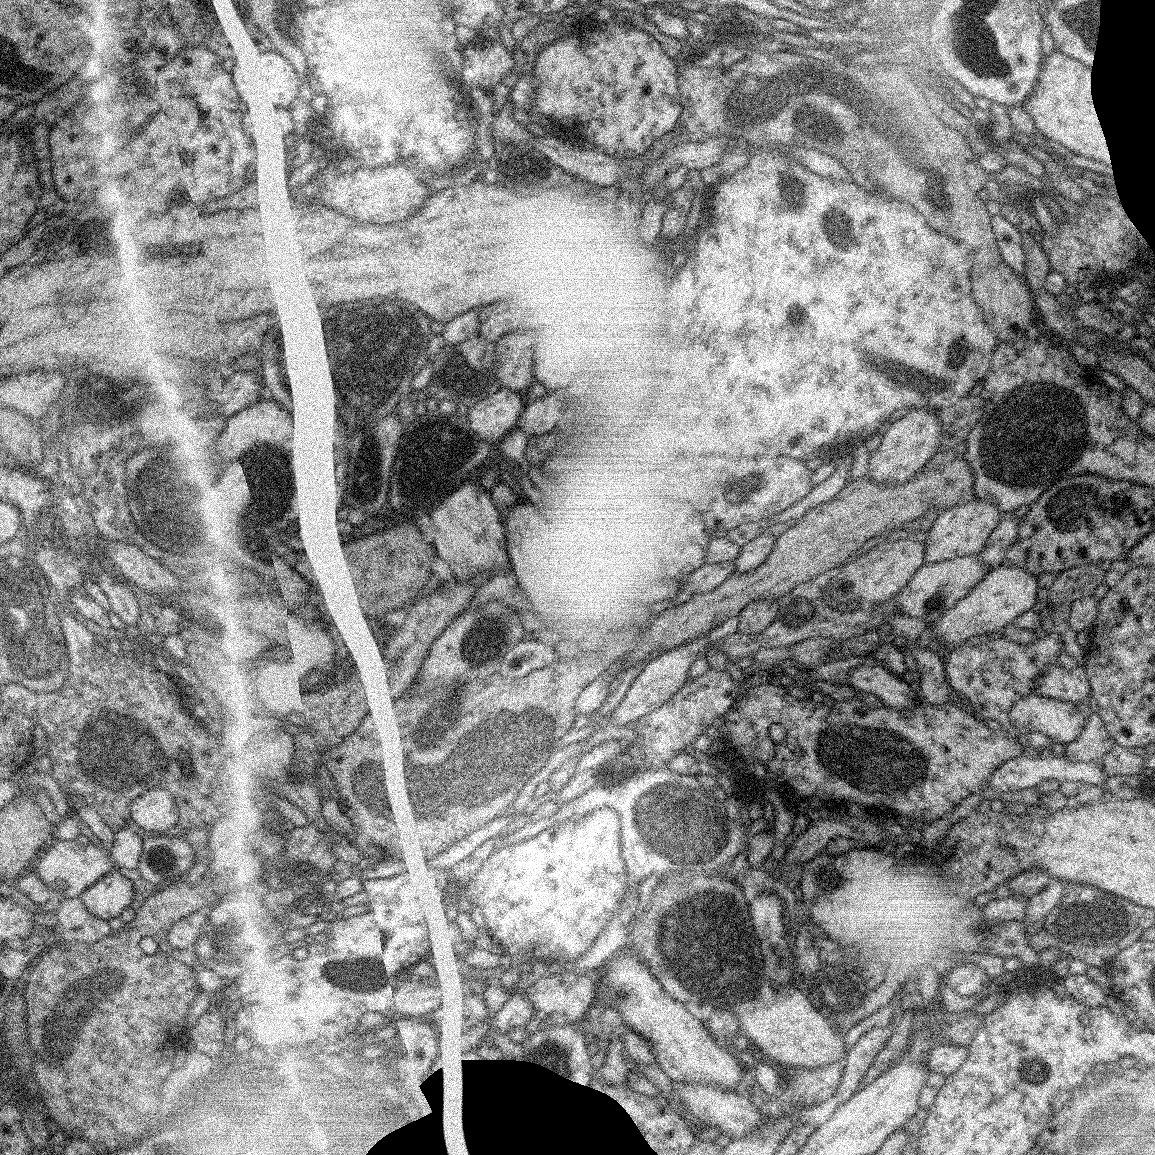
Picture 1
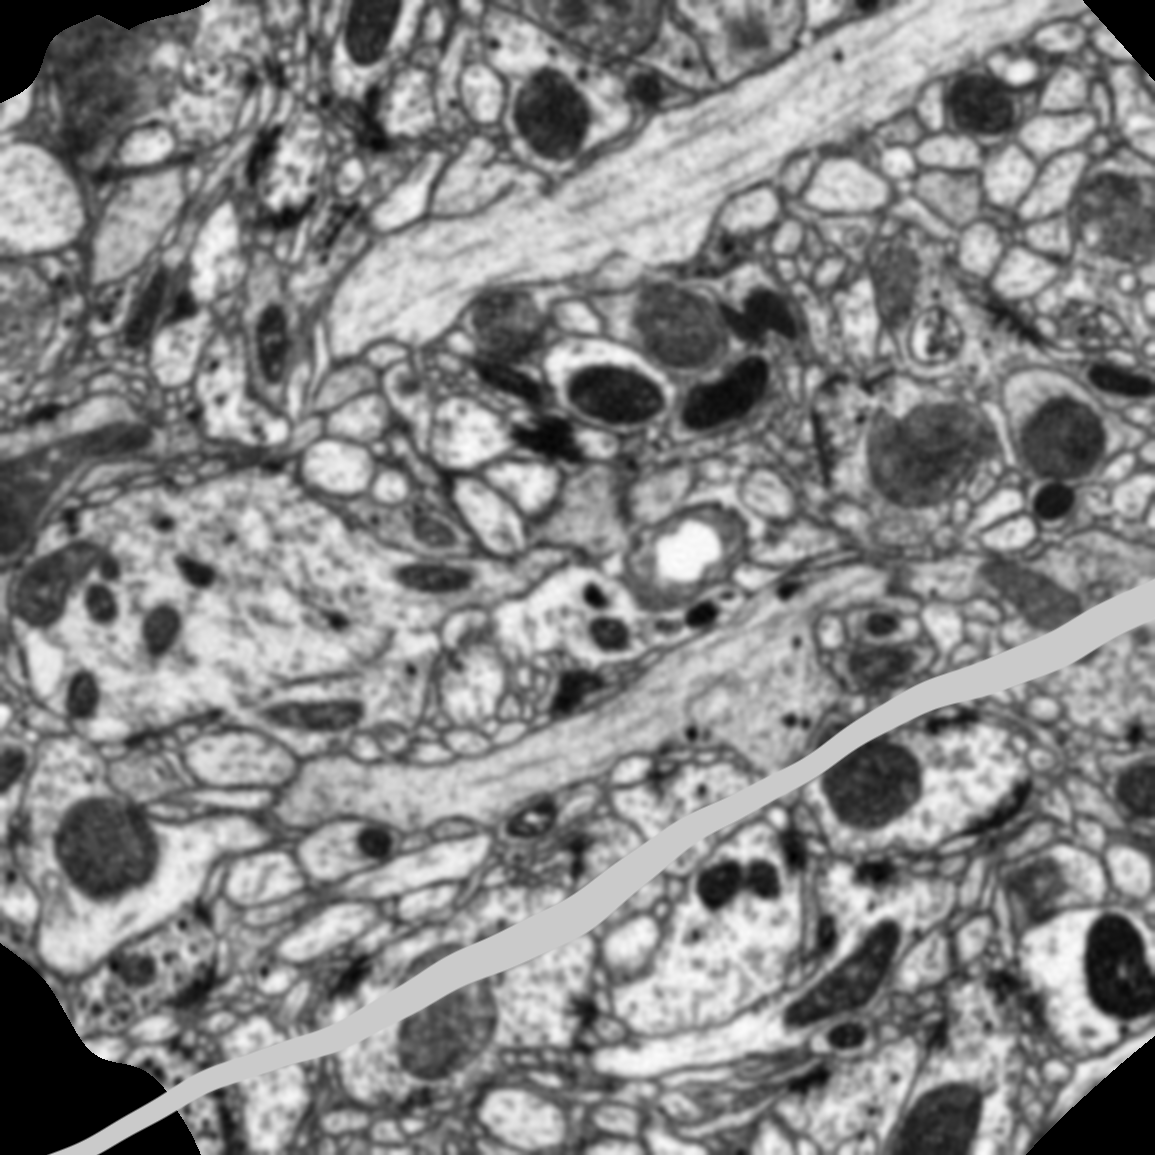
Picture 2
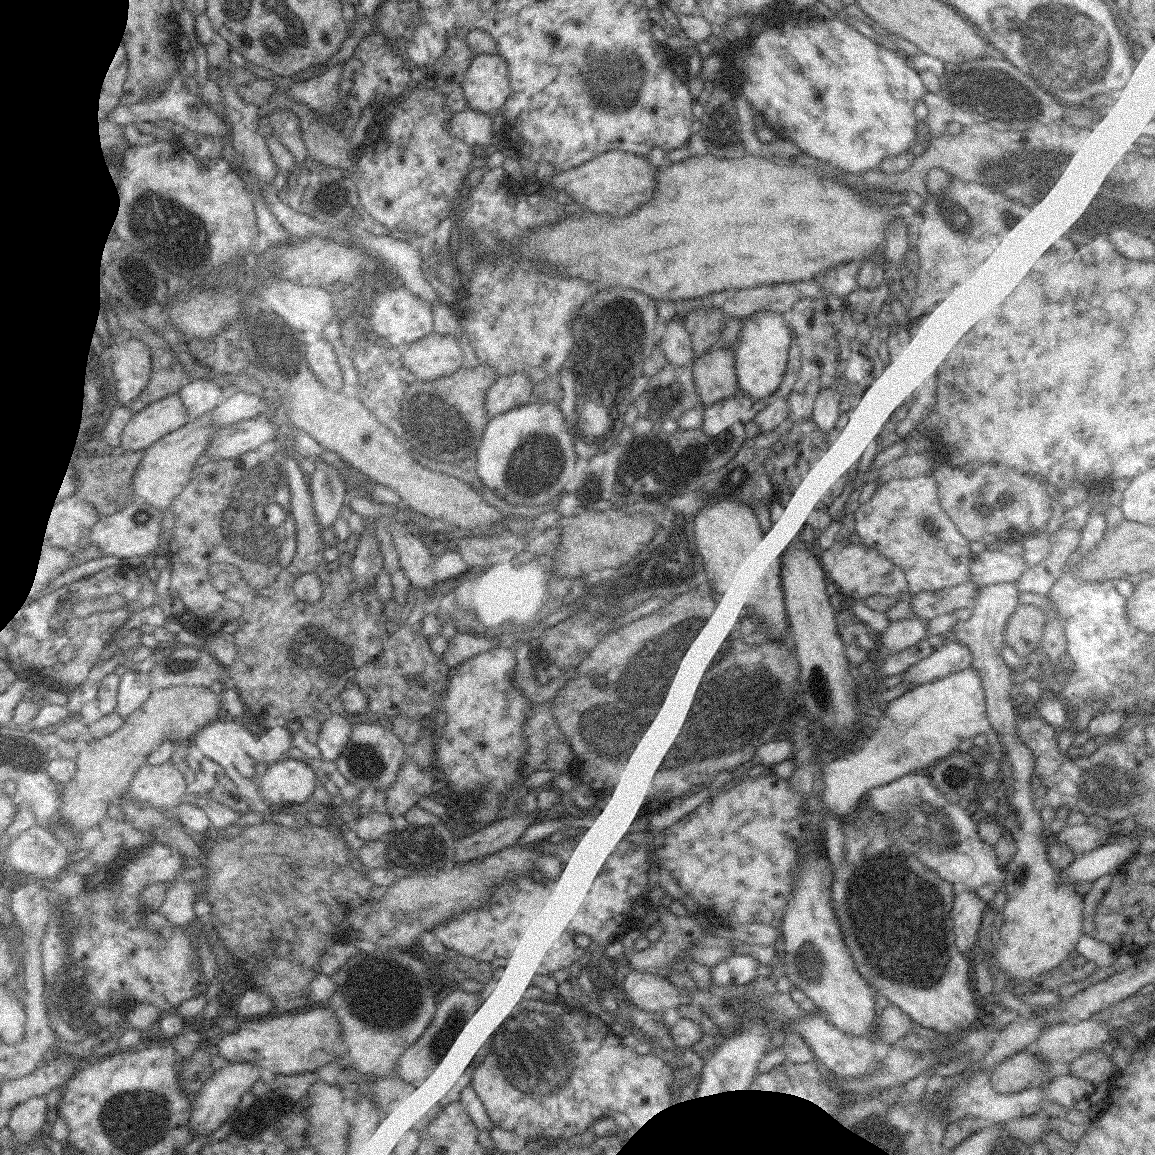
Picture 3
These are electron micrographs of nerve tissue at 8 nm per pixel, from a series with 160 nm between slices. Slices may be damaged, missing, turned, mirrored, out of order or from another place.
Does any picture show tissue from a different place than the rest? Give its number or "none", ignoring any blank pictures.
none

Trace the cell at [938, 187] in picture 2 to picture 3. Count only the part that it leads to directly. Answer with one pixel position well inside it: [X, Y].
[107, 479]

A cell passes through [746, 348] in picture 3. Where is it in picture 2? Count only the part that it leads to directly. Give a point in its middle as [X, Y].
[334, 469]

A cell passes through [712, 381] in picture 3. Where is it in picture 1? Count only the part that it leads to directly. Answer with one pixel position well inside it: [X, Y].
[516, 355]

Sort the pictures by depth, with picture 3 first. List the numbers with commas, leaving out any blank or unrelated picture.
3, 1, 2

